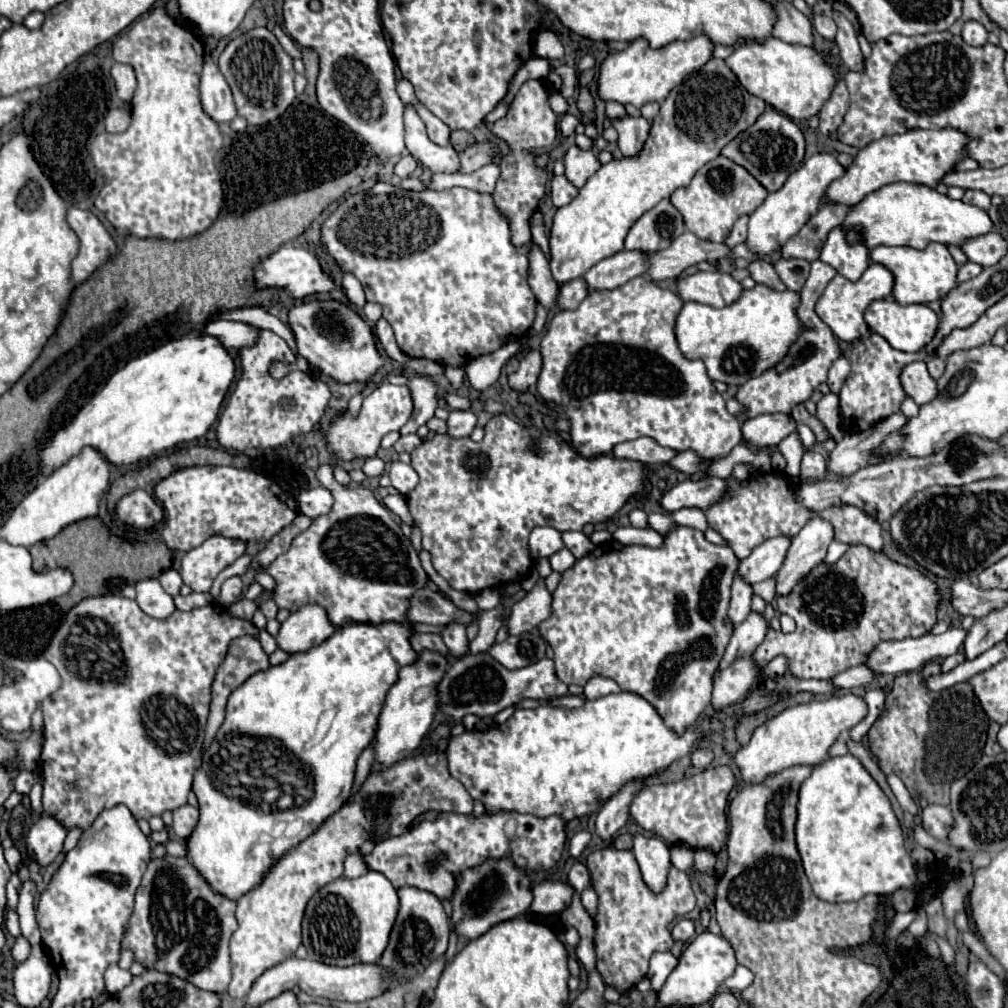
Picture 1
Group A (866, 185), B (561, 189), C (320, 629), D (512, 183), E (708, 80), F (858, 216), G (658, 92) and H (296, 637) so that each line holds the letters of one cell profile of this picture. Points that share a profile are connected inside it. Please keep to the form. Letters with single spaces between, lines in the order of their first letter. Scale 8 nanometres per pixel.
A
B
C H
D
E
F
G

